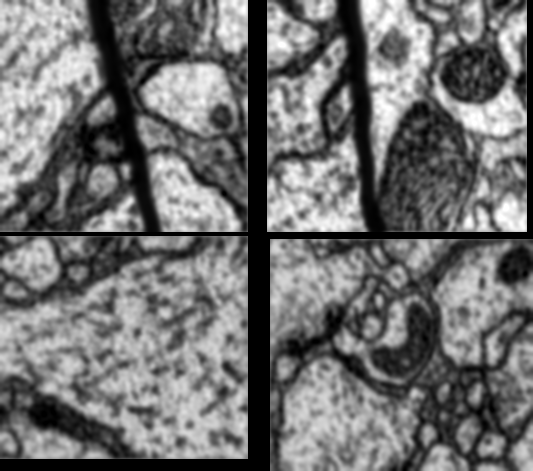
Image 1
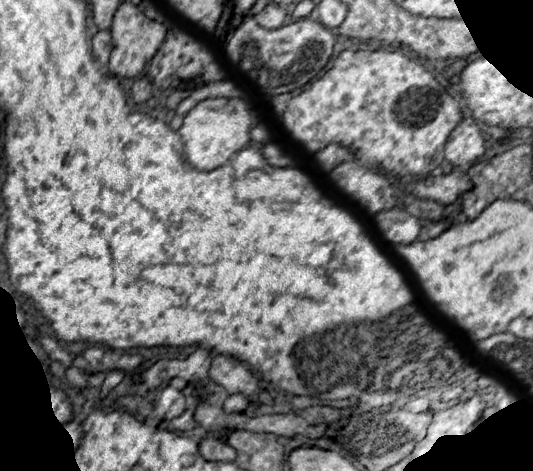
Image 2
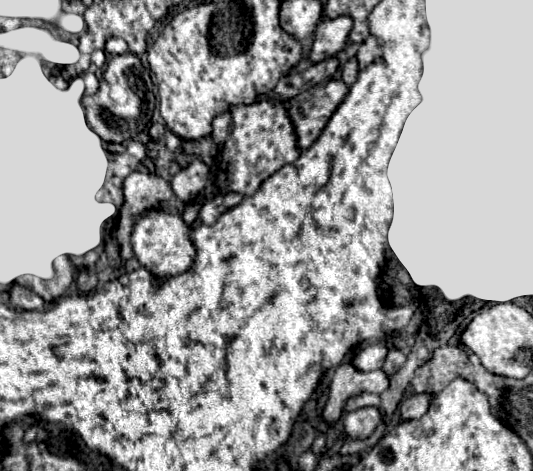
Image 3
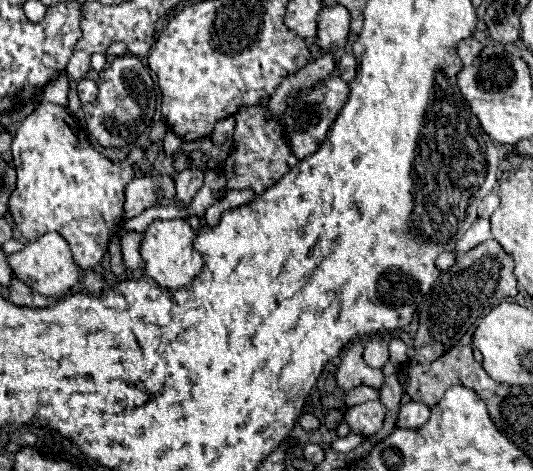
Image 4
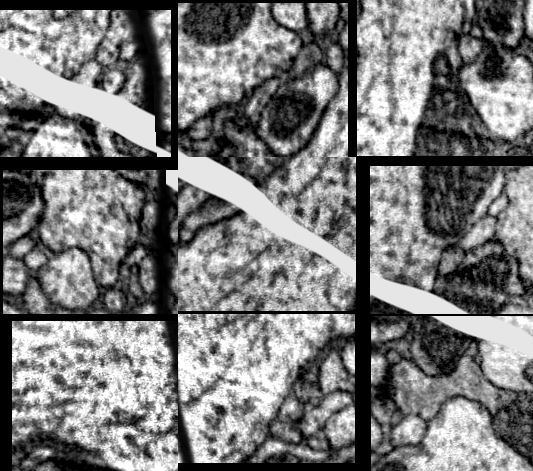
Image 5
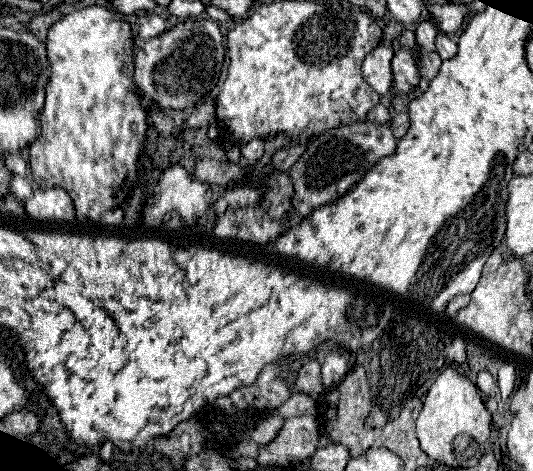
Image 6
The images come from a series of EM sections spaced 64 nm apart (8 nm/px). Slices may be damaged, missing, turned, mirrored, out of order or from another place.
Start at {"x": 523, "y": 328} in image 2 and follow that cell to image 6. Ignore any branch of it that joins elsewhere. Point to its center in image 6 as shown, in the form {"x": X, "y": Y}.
{"x": 528, "y": 163}

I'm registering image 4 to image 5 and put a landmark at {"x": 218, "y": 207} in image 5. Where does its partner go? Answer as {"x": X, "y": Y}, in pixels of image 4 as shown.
{"x": 240, "y": 195}

